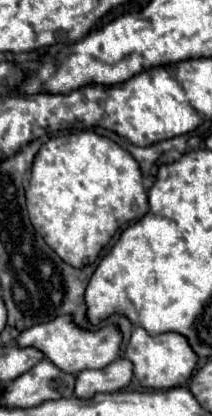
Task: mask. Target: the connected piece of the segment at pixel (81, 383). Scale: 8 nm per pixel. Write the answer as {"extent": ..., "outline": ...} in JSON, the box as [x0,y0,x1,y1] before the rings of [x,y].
{"extent":[75,358,133,398],"outline":[[[119,358],[99,370],[83,370],[77,374],[75,396],[87,398],[95,392],[117,392],[125,388],[133,378],[133,364],[127,358]]]}

